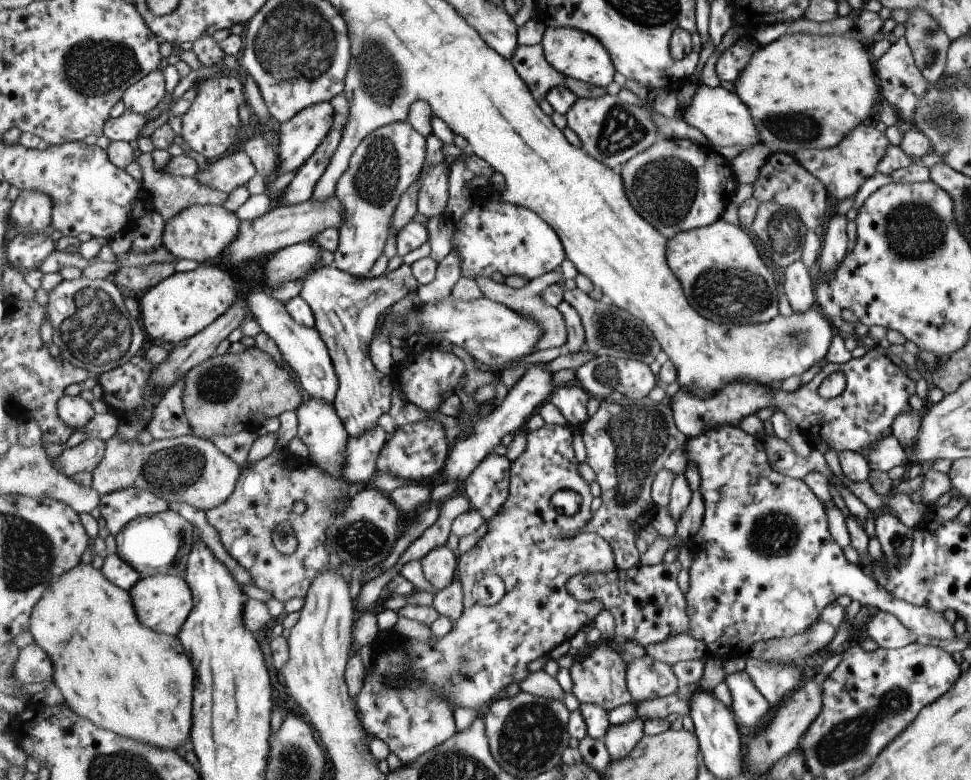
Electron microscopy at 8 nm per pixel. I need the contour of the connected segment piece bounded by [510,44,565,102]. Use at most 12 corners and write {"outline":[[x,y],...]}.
{"outline":[[543,44],[520,45],[510,60],[539,102],[565,76]]}

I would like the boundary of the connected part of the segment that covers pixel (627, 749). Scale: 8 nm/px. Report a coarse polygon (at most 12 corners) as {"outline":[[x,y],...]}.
{"outline":[[640,717],[609,728],[604,742],[623,762],[646,736]]}

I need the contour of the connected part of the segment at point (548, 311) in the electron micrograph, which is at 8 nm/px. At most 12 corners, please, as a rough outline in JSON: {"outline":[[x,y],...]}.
{"outline":[[558,269],[519,290],[475,278],[483,297],[533,318],[543,328],[535,351],[570,341],[565,316],[543,298]]}

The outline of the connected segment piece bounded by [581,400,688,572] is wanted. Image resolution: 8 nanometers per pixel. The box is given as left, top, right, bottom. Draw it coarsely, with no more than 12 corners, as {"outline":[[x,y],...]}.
{"outline":[[606,402],[581,428],[602,505],[585,531],[623,572],[657,511],[684,474],[672,406]]}

